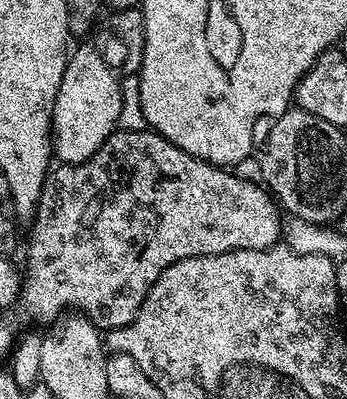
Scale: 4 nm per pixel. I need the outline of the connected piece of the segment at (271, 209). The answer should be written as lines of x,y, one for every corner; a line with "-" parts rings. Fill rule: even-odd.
150,128
137,131
116,129
115,133
109,136
109,140
105,140
105,144
101,144
101,148
97,148
97,152
89,156
89,160
76,166
56,165
44,180
35,216
29,222
31,247
27,250
27,270
25,266
26,277
23,279
21,295
22,305
27,305
29,317
36,318
39,322
47,322
46,324
54,323
60,315
74,308
90,318
91,323
98,326
100,331
116,330
129,325
134,320
145,296
153,288
161,272
165,272
165,268
186,258
224,254
230,250
267,250
276,245
280,241
279,214
281,215
281,210
276,199
260,183
250,182
237,176
230,169
211,166
208,162
189,156
189,152
177,148

